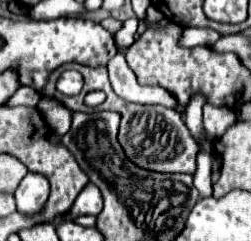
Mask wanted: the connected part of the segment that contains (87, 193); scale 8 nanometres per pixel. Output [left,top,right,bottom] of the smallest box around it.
[51,185,103,225]

